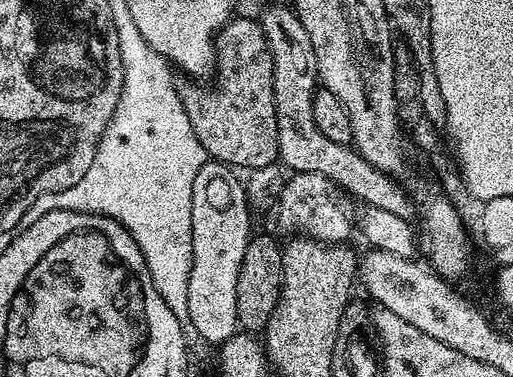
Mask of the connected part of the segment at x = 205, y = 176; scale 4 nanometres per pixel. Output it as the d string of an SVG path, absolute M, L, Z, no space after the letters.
M207 162L195 174L195 182L191 186L191 246L193 261L191 274L187 278L187 321L188 327L197 331L201 340L206 340L212 346L220 346L224 340L231 338L239 331L237 323L237 279L239 266L243 262L243 250L247 250L251 239L249 232L250 209L247 207L245 185L237 180L213 180L223 171L217 162Z

